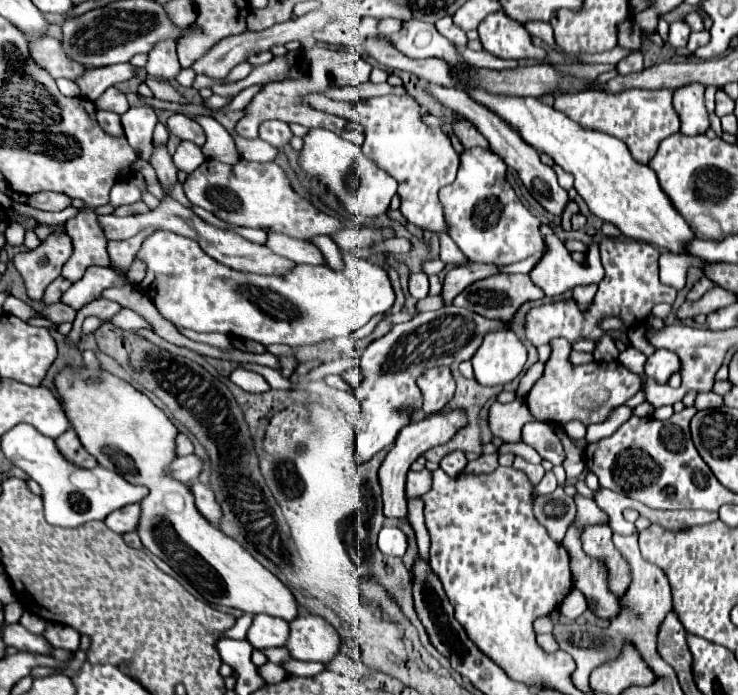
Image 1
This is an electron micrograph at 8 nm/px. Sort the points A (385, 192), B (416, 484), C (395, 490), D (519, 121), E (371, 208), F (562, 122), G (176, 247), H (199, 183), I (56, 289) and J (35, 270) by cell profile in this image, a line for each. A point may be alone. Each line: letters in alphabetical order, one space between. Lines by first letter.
A E
B
C
D F
G
H
I
J

